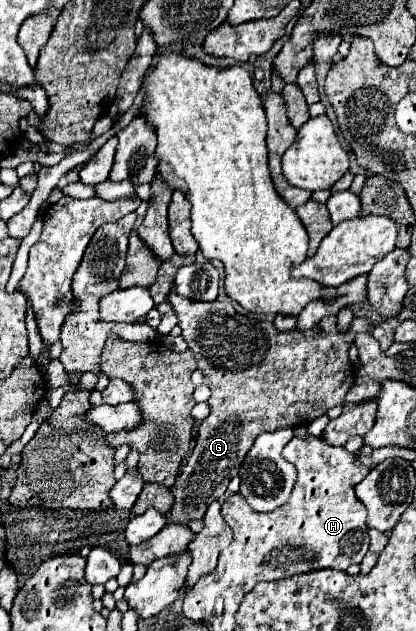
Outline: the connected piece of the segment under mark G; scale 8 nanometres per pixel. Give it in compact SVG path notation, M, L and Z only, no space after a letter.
M173 289L167 301L173 305L179 317L179 327L183 329L183 339L189 343L189 349L193 351L199 369L205 375L205 383L211 389L211 413L201 423L195 449L175 485L171 487L175 503L167 519L169 523L189 523L201 519L205 515L205 509L209 509L213 501L225 495L229 481L239 473L239 467L259 433L307 425L313 419L325 415L331 407L345 403L345 395L355 379L347 351L355 343L353 337L357 333L373 333L373 323L365 317L355 317L351 321L351 329L347 333L341 333L337 329L337 317L327 315L317 323L317 327L309 331L277 331L271 317L259 317L241 307L237 311L231 301L189 301L185 297L179 297Z

